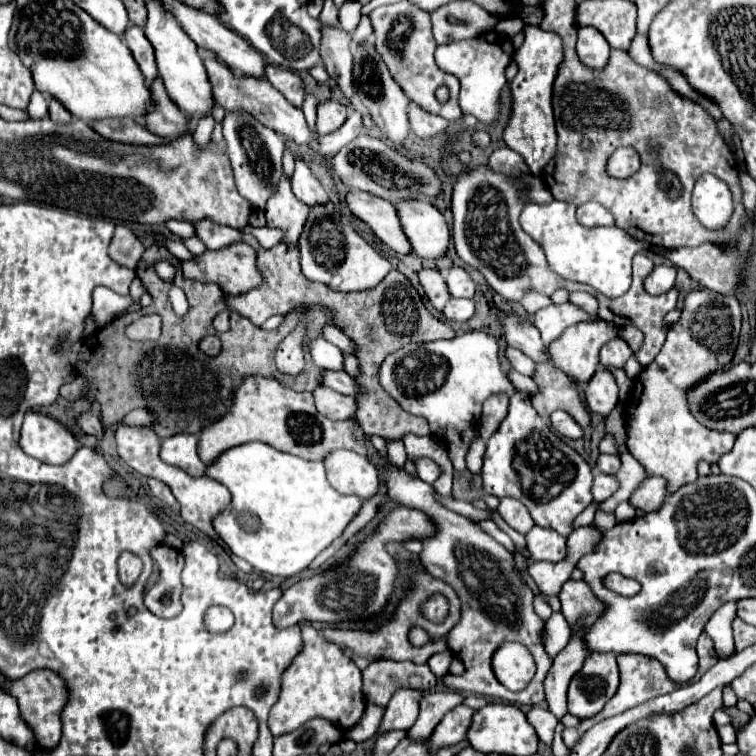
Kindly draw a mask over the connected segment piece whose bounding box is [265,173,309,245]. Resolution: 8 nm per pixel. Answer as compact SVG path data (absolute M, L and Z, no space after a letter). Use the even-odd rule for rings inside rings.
M283 173L283 179L279 179L271 199L267 201L265 217L269 227L279 227L281 231L285 231L285 243L295 245L307 221L309 207L305 203L299 203L299 199L295 199L289 181L291 179Z

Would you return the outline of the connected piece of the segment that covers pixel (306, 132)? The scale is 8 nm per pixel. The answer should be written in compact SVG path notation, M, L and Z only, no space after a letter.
M205 59L205 69L213 89L213 97L217 99L217 103L229 111L247 111L251 115L255 115L263 125L267 125L269 129L277 131L285 141L293 141L297 145L307 145L313 139L313 131L309 129L305 115L299 107L293 107L267 79L253 79L253 77L245 77L241 73L233 73L233 70L223 67L221 63L217 63L215 59Z

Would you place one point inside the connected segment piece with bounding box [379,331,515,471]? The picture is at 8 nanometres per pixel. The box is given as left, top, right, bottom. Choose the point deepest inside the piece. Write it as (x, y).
(447, 382)

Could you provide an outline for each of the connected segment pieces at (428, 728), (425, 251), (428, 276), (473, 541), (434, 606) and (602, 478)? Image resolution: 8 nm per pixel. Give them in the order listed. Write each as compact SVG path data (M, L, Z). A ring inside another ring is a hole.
M435 691L435 693L427 693L421 699L421 713L415 721L415 725L409 729L409 737L415 741L423 741L427 737L431 737L431 731L437 727L439 719L443 719L443 715L447 711L451 711L453 707L461 705L465 699L465 695L457 693L457 691Z
M425 199L405 201L397 207L397 213L415 255L423 259L445 257L451 241L451 229L435 205Z
M421 269L419 271L419 281L421 281L429 301L435 305L435 309L441 311L445 307L445 303L451 299L443 275L437 269Z
M391 463L385 465L385 471L381 475L387 479L389 497L405 507L421 509L425 511L433 523L439 527L437 535L433 539L423 541L423 553L421 563L425 571L445 581L455 589L461 601L461 619L459 623L447 633L447 645L449 651L463 661L465 673L461 677L447 675L445 685L463 691L463 693L479 693L485 697L495 697L501 701L507 701L511 705L539 705L545 699L543 679L549 673L553 665L553 657L547 655L540 632L545 627L545 621L533 611L533 591L521 577L521 573L515 567L513 555L499 545L491 535L487 535L477 521L471 521L469 517L463 517L455 511L449 511L441 503L435 501L435 489L421 479L409 477L405 471L397 471ZM505 641L517 641L523 643L533 655L536 663L536 673L527 685L527 689L513 693L505 689L491 667L491 657Z
M441 595L431 597L431 599L423 605L423 613L425 613L425 617L431 619L431 621L441 621L441 619L445 619L445 615L447 615L447 599L443 599Z
M595 473L595 481L593 481L593 497L597 503L603 503L605 499L609 499L615 491L619 489L619 479L615 475L603 475L603 473Z

